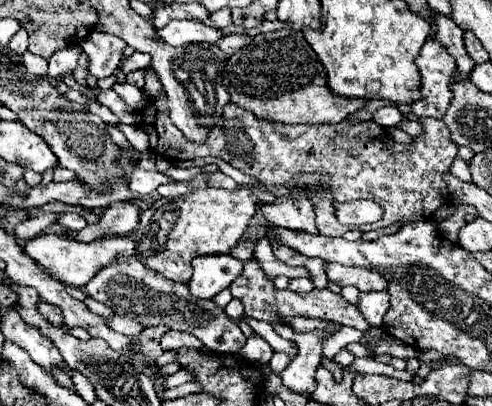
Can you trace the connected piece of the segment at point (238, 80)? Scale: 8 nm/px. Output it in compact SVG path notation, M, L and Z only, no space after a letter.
M291 27L255 35L249 45L235 51L225 65L223 85L227 87L229 97L231 97L231 101L235 101L235 105L253 111L257 117L263 117L269 121L279 121L279 123L337 123L337 121L347 119L351 113L363 109L369 103L367 99L335 95L327 85L327 71L325 71L323 63L319 61L317 53L303 39L303 33L299 33Z

